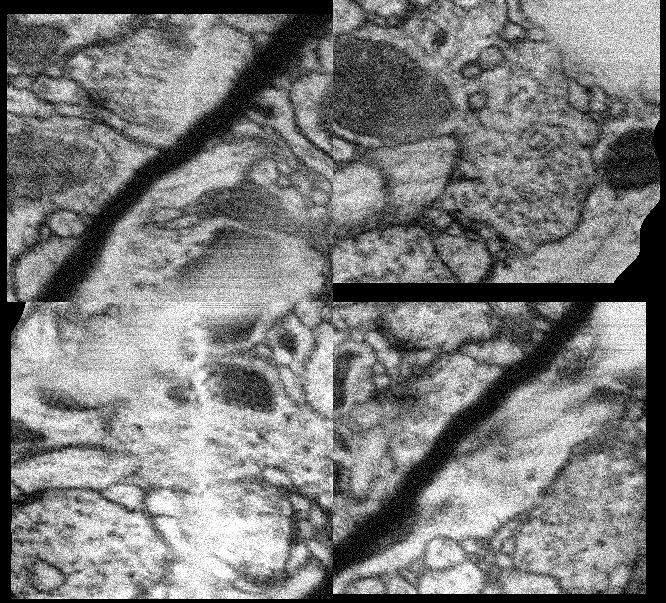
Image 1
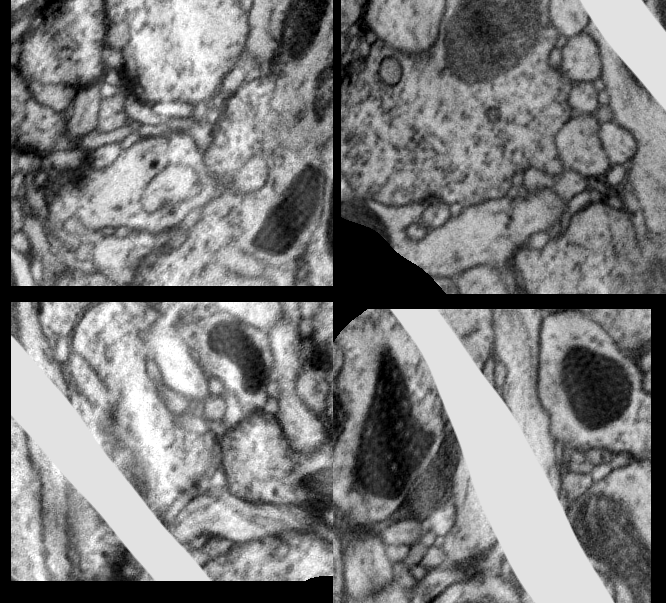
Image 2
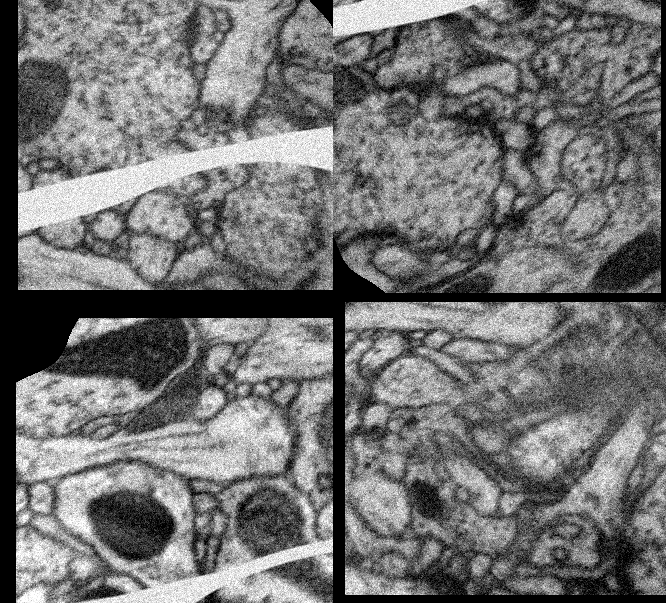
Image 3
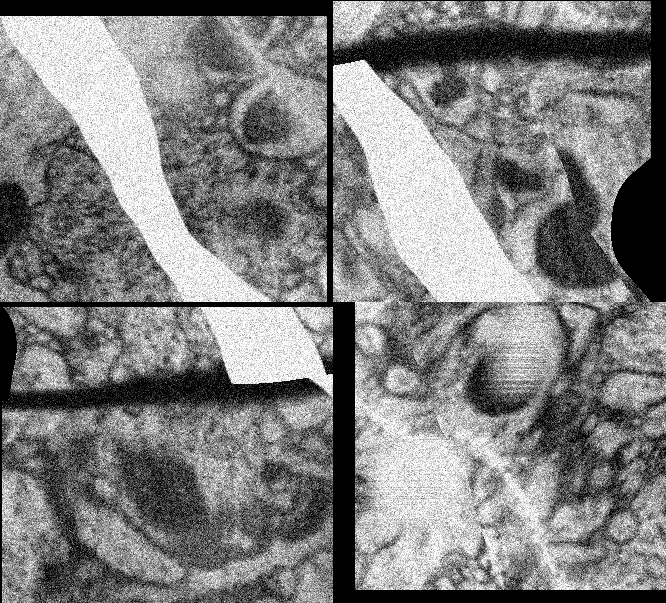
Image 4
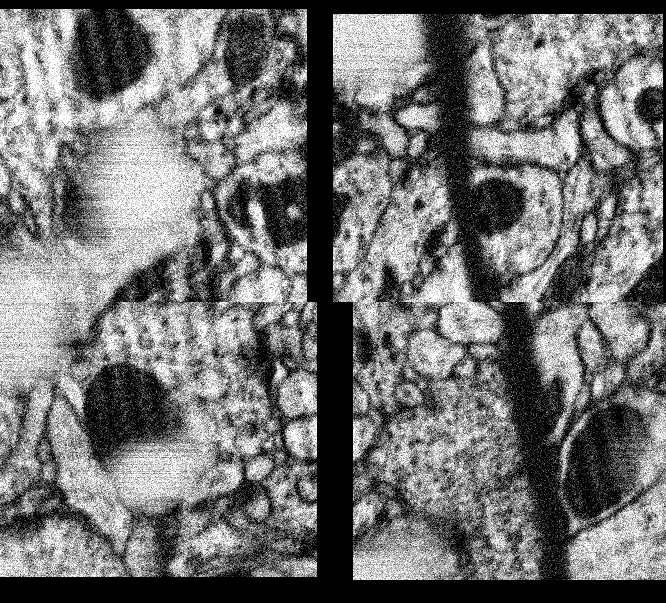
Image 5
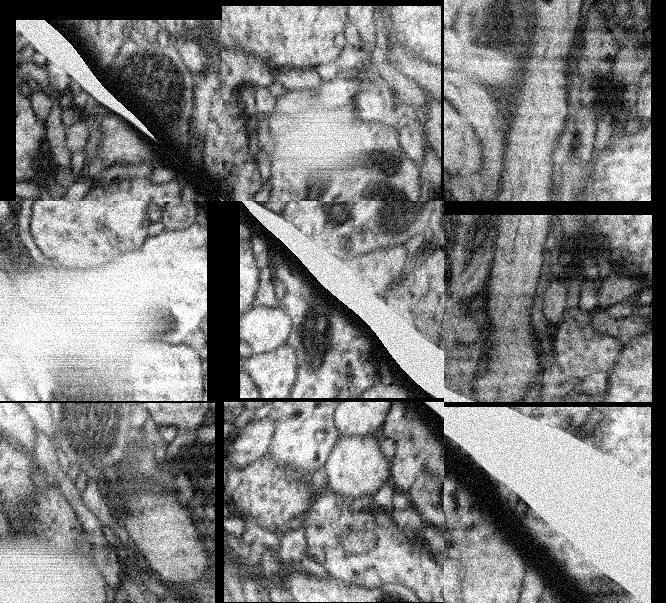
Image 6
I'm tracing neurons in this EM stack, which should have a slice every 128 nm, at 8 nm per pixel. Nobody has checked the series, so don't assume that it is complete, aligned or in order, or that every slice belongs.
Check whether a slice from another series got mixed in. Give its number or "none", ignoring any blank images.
none

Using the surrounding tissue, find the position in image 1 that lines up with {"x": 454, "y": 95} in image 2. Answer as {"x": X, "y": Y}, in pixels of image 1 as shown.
{"x": 459, "y": 117}

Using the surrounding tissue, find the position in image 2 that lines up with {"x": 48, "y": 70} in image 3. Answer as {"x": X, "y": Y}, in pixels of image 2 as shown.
{"x": 454, "y": 54}

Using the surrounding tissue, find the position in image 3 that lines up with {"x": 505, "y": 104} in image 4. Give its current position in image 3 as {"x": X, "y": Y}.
{"x": 602, "y": 199}

